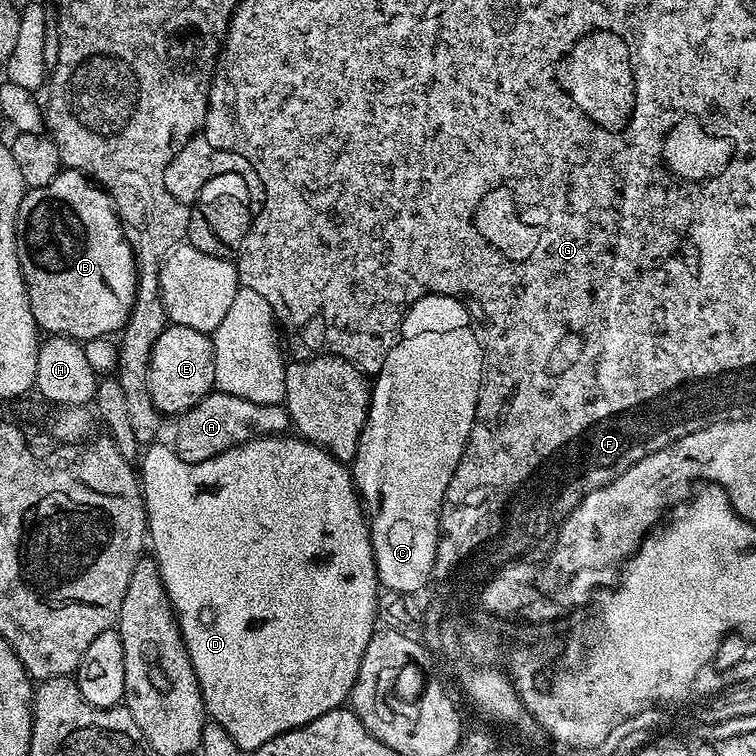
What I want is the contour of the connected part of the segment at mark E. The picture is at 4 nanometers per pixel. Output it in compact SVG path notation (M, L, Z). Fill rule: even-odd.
M169 323L162 330L158 342L154 342L148 363L148 389L157 410L165 417L179 417L181 412L193 408L215 388L212 336L206 332L190 330L190 326Z

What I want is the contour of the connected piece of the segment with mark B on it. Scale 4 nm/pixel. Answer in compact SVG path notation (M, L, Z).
M62 170L54 178L54 182L41 188L27 189L16 215L16 249L18 250L18 266L22 270L22 278L26 282L26 294L30 298L30 310L36 319L36 327L40 329L41 333L70 336L74 340L85 342L100 337L111 337L111 332L116 334L123 329L128 315L132 313L132 303L136 300L136 274L138 271L136 254L126 235L125 225L114 207L111 195L101 185L93 182L82 172Z

